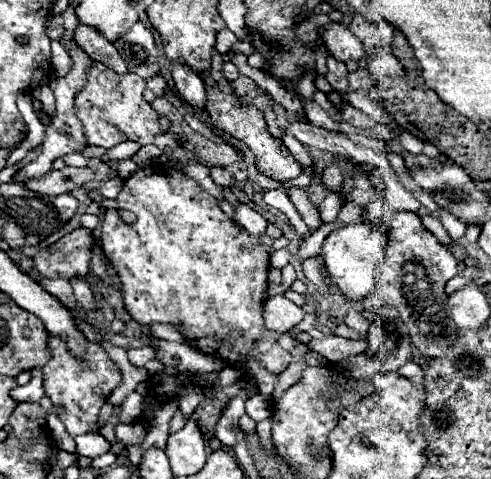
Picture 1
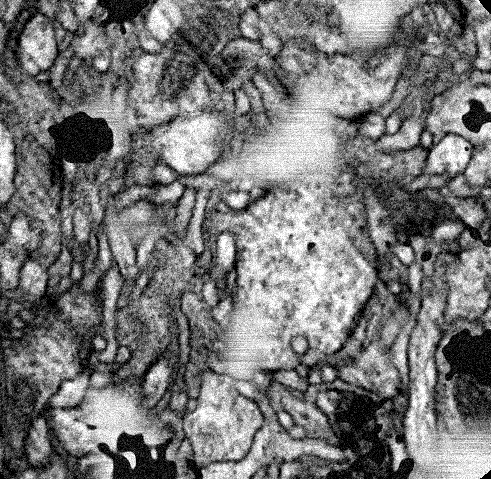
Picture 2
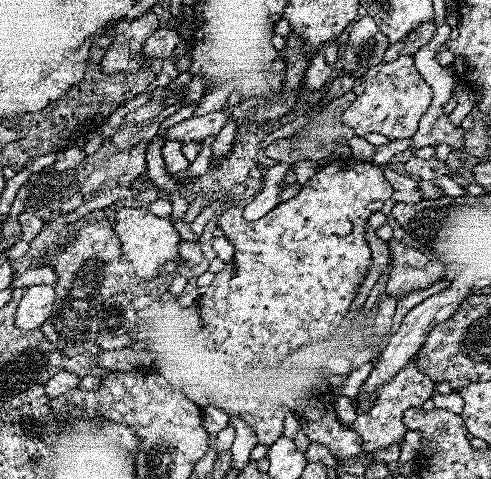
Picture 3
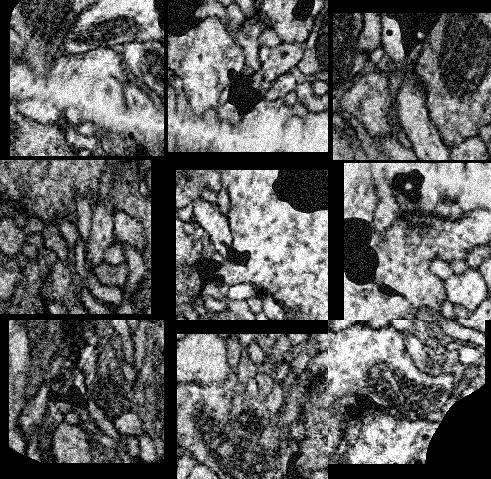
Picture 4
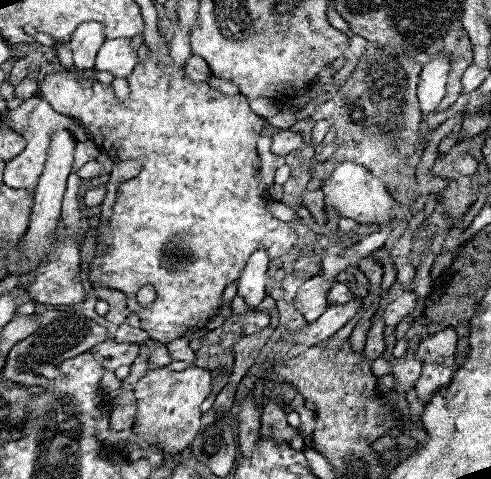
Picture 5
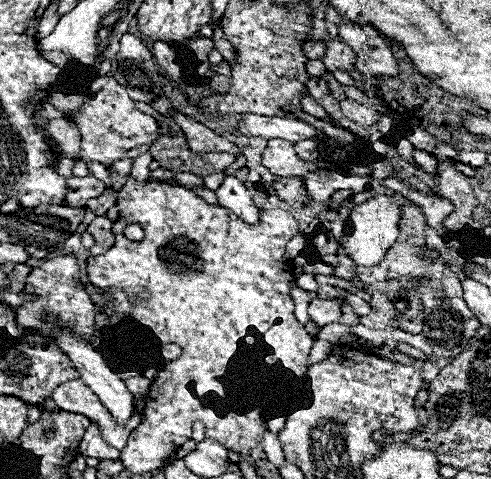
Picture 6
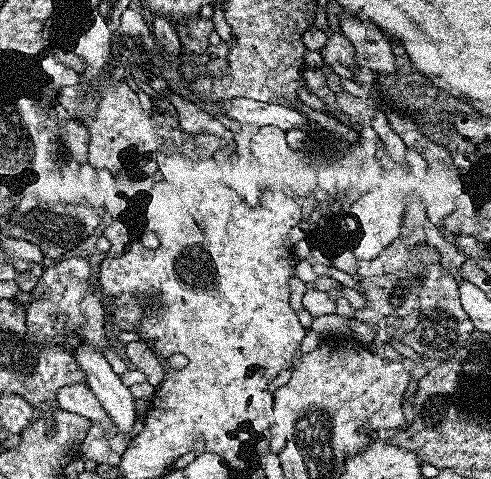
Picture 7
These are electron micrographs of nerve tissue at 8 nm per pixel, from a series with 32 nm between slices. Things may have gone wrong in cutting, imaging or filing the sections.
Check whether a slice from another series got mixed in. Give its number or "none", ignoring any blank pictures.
none

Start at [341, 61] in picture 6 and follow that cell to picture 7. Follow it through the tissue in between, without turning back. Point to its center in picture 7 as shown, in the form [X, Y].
[340, 52]

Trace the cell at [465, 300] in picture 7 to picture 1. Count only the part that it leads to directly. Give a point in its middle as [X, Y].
[470, 308]

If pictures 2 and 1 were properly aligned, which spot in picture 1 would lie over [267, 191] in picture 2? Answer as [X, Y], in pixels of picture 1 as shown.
[271, 286]

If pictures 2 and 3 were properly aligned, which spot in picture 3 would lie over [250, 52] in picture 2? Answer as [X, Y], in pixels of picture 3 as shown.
[82, 366]

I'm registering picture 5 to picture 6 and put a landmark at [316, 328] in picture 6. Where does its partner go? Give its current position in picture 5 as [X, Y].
[271, 130]

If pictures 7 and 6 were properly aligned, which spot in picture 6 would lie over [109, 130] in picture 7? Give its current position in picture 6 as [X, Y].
[100, 126]

